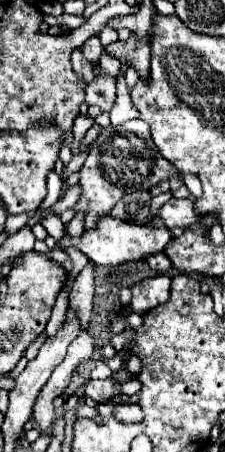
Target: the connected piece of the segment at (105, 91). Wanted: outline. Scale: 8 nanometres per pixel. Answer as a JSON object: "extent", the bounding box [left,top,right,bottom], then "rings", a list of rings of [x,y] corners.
{"extent":[86,64,116,110],"rings":[[[94,64],[94,80],[86,86],[86,104],[100,106],[102,110],[112,110],[116,100],[116,86],[114,78],[106,76],[104,70]]]}

